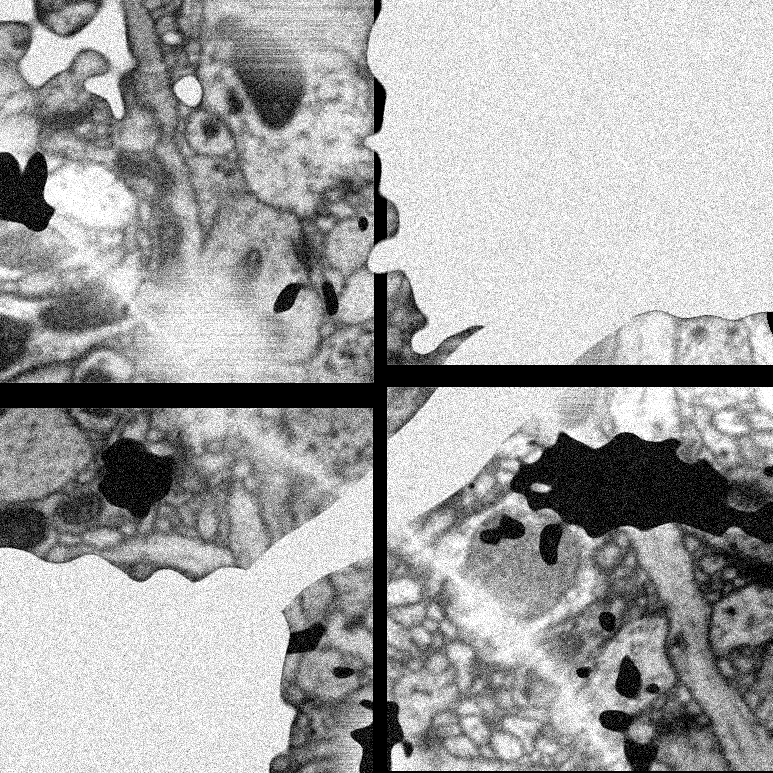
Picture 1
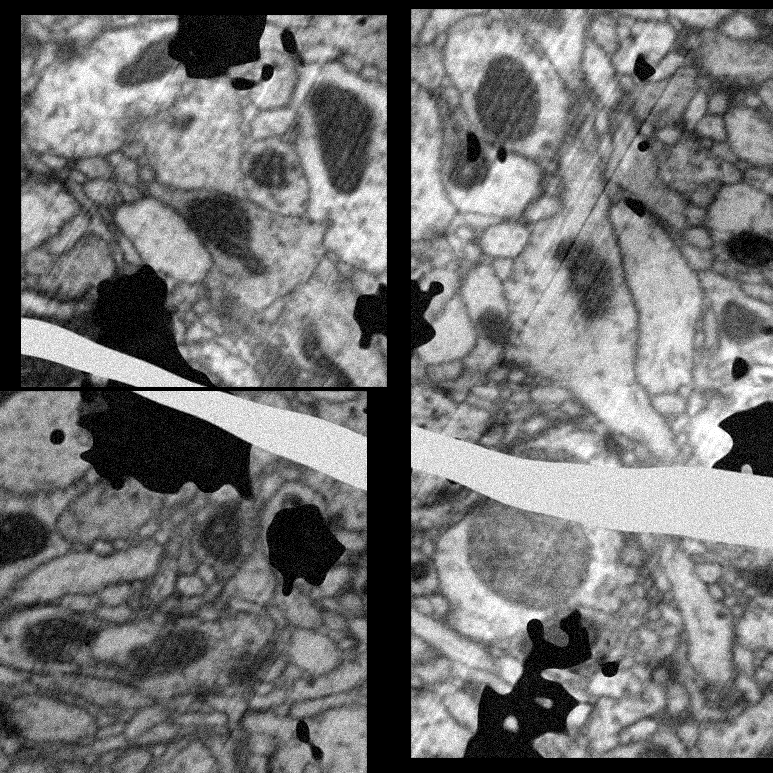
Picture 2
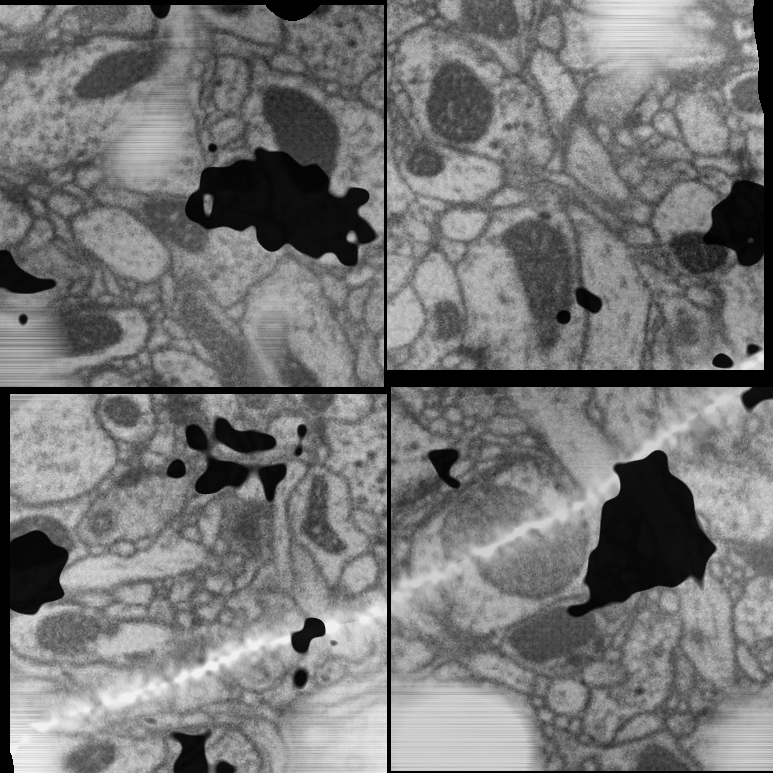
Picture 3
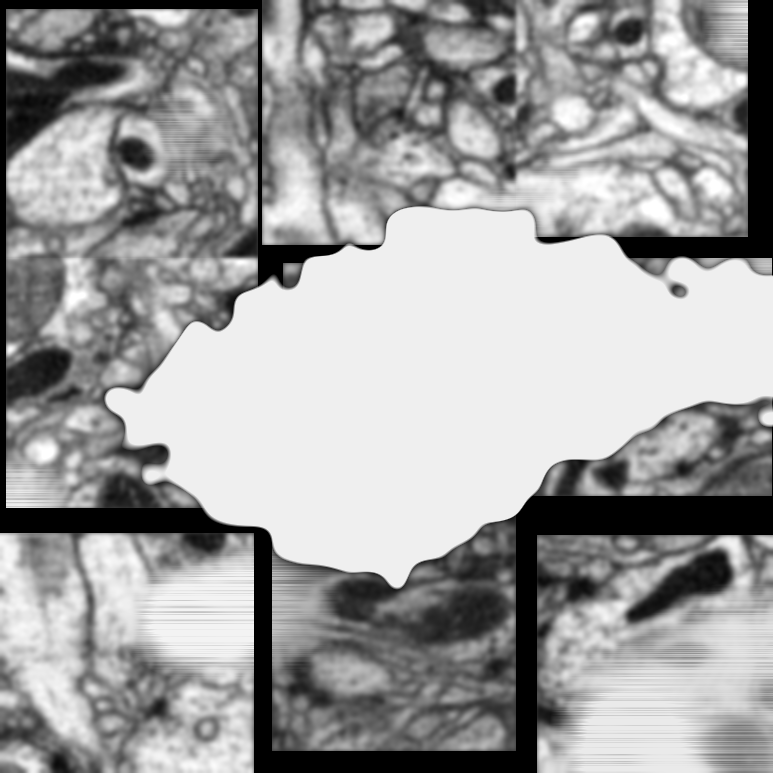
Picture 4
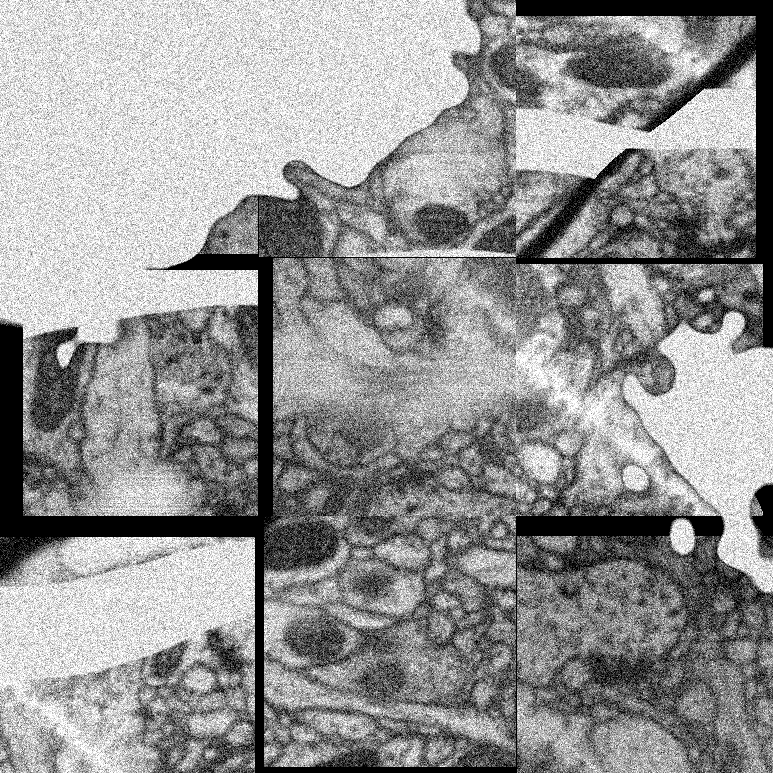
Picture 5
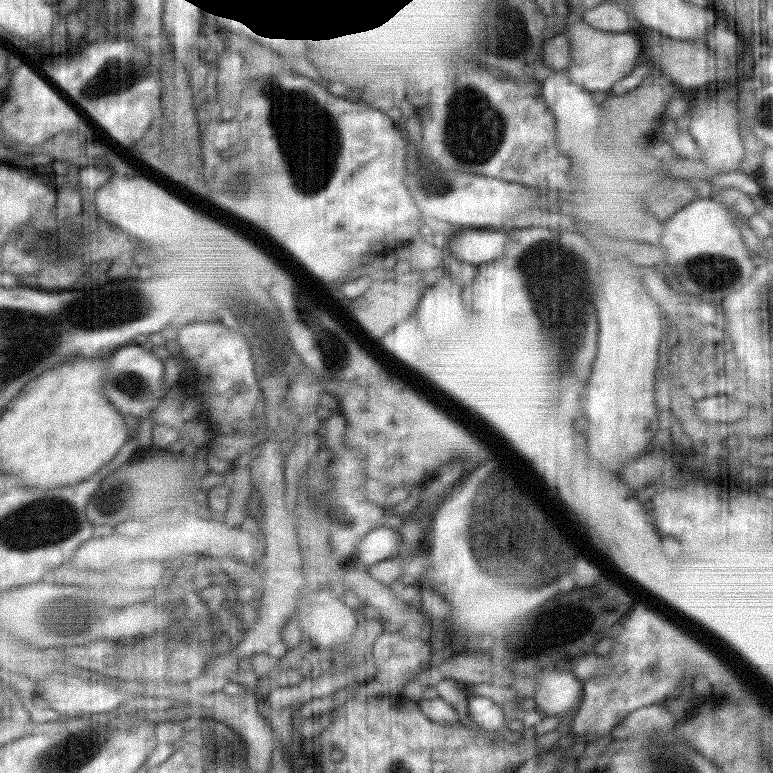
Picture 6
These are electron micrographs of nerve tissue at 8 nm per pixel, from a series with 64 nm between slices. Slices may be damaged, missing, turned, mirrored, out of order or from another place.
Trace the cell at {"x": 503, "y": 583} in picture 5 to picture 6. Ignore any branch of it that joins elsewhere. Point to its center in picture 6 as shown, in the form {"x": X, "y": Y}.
{"x": 182, "y": 532}

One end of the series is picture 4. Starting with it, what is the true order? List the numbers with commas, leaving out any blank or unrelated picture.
4, 2, 3, 6, 1, 5

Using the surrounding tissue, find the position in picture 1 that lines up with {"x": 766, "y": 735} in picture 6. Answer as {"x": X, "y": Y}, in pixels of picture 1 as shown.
{"x": 736, "y": 754}

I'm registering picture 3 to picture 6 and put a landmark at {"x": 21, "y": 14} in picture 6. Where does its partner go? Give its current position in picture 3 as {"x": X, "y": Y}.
{"x": 16, "y": 13}

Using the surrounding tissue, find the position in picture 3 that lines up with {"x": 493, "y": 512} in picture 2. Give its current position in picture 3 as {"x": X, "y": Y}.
{"x": 468, "y": 509}

